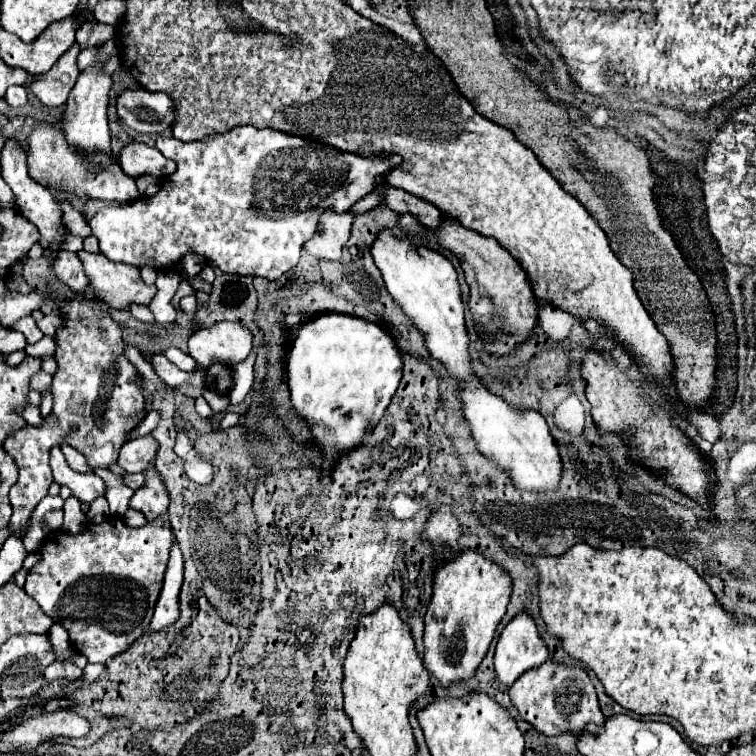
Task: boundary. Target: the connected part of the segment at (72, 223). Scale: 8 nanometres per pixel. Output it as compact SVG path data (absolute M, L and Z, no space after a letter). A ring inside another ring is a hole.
M62 201L60 207L62 207L64 217L66 217L64 223L70 227L70 233L72 233L72 235L76 235L76 237L80 237L80 239L86 239L86 237L92 235L92 229L90 229L88 221L84 221L84 217L82 217L68 201Z

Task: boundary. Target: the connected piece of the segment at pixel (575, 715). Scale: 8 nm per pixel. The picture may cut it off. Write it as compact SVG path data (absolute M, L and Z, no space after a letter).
M552 659L520 675L520 679L510 687L510 699L524 721L532 723L540 733L550 737L562 731L578 733L588 721L602 725L606 719L598 707L596 691L588 673L580 667L554 663Z

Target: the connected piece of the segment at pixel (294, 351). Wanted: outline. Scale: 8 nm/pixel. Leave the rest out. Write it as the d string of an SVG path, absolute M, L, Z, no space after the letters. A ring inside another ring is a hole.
M324 313L298 327L288 353L288 389L294 409L310 423L320 451L342 455L364 443L402 379L402 357L382 323Z

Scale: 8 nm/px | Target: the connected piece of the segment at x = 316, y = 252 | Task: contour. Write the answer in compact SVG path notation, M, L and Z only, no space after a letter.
M324 211L316 227L316 235L304 243L306 251L318 259L342 259L342 247L350 237L352 213Z

